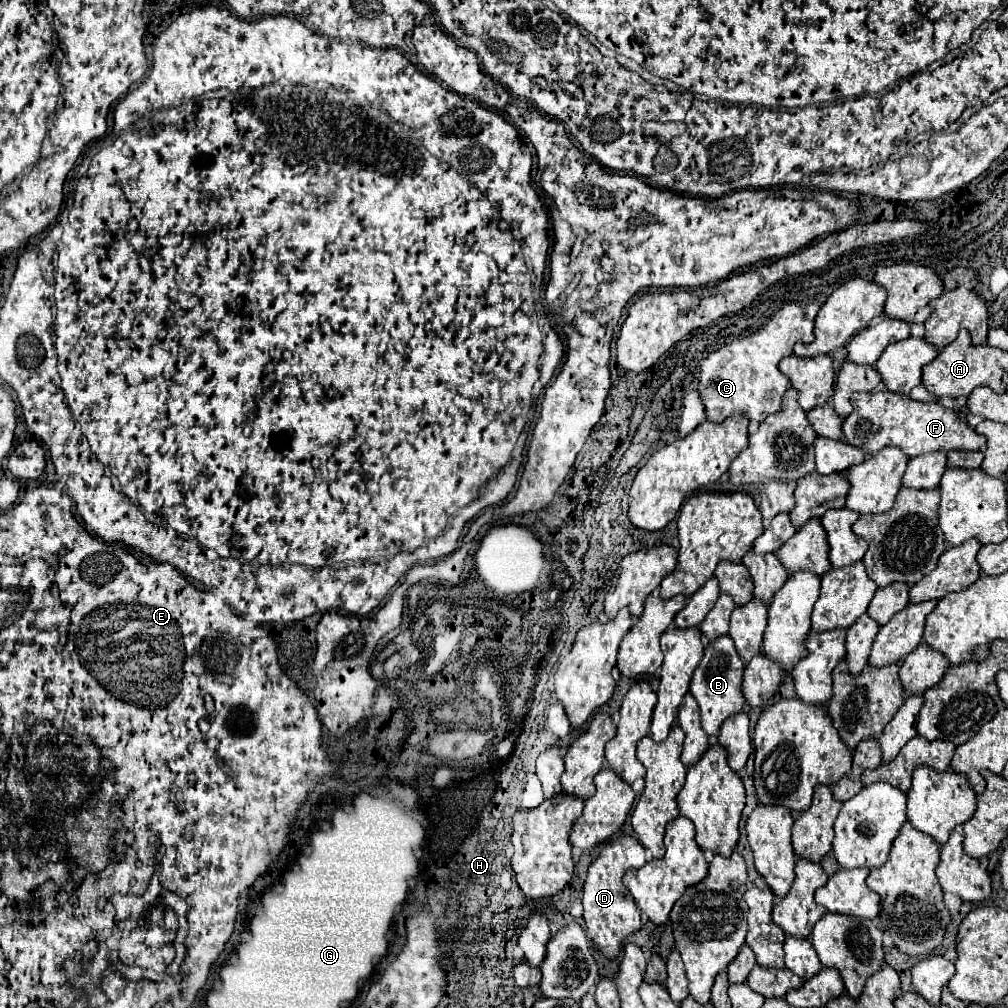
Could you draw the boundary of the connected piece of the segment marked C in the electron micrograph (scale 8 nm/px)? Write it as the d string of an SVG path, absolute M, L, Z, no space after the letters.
M787 302L775 316L771 316L765 328L753 336L723 346L705 358L701 364L699 394L707 410L707 420L723 422L731 414L743 414L749 420L761 422L765 416L777 412L783 392L789 388L789 382L783 378L777 364L793 352L795 342L813 342L813 328L815 322L805 316L801 304Z

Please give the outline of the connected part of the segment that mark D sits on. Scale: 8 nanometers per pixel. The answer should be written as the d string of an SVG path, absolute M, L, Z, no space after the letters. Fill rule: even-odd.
M619 836L615 840L609 840L589 866L587 880L583 886L583 920L589 940L607 958L617 958L625 938L641 928L641 910L639 906L635 906L635 900L631 898L631 892L625 888L621 878L629 868L643 864L645 848L641 846L641 842L633 836Z

